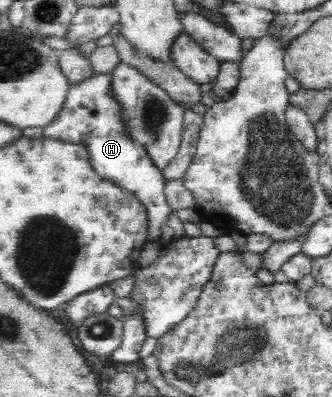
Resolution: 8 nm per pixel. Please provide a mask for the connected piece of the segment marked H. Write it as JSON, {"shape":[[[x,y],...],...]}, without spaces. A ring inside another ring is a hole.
{"shape":[[[113,71],[94,72],[88,79],[71,84],[68,88],[66,101],[56,119],[43,128],[43,138],[50,138],[59,140],[65,143],[82,144],[88,151],[89,163],[94,169],[94,172],[103,179],[112,181],[116,186],[123,187],[140,197],[140,202],[146,206],[148,210],[149,220],[149,241],[163,242],[161,238],[162,227],[168,223],[171,215],[175,215],[174,210],[170,208],[168,200],[166,200],[165,186],[166,178],[164,178],[164,171],[160,170],[148,150],[144,146],[140,146],[138,141],[134,140],[127,131],[127,119],[124,117],[123,103],[115,96],[113,90],[114,83]]]}

